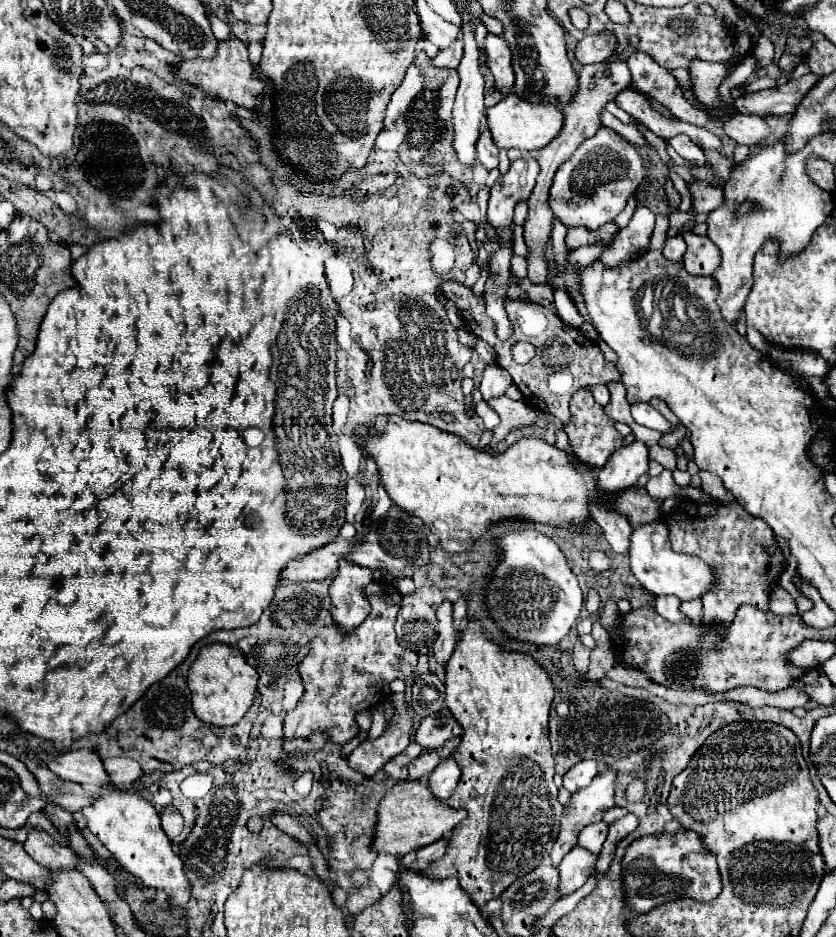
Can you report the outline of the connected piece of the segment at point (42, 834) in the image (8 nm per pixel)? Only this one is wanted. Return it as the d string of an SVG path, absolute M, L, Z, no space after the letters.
M32 828L24 842L24 850L38 864L48 868L70 868L76 866L74 852L66 846L60 846L46 830Z

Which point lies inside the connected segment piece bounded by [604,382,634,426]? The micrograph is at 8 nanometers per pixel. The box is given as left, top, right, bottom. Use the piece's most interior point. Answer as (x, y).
(618, 408)

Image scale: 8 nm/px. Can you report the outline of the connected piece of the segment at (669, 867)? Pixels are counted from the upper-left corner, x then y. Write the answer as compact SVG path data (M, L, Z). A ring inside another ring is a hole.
M692 830L644 836L632 842L622 860L622 876L632 914L650 912L666 902L680 898L708 904L722 890L722 876L716 864L716 856L706 848L700 834Z

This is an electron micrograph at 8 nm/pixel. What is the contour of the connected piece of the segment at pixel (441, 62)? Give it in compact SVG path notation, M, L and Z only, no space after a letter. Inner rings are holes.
M458 36L456 44L452 48L446 48L446 50L440 50L440 54L432 60L434 66L438 68L448 68L448 70L456 70L460 60L462 60L462 54L464 54L464 42L462 42L462 36Z

